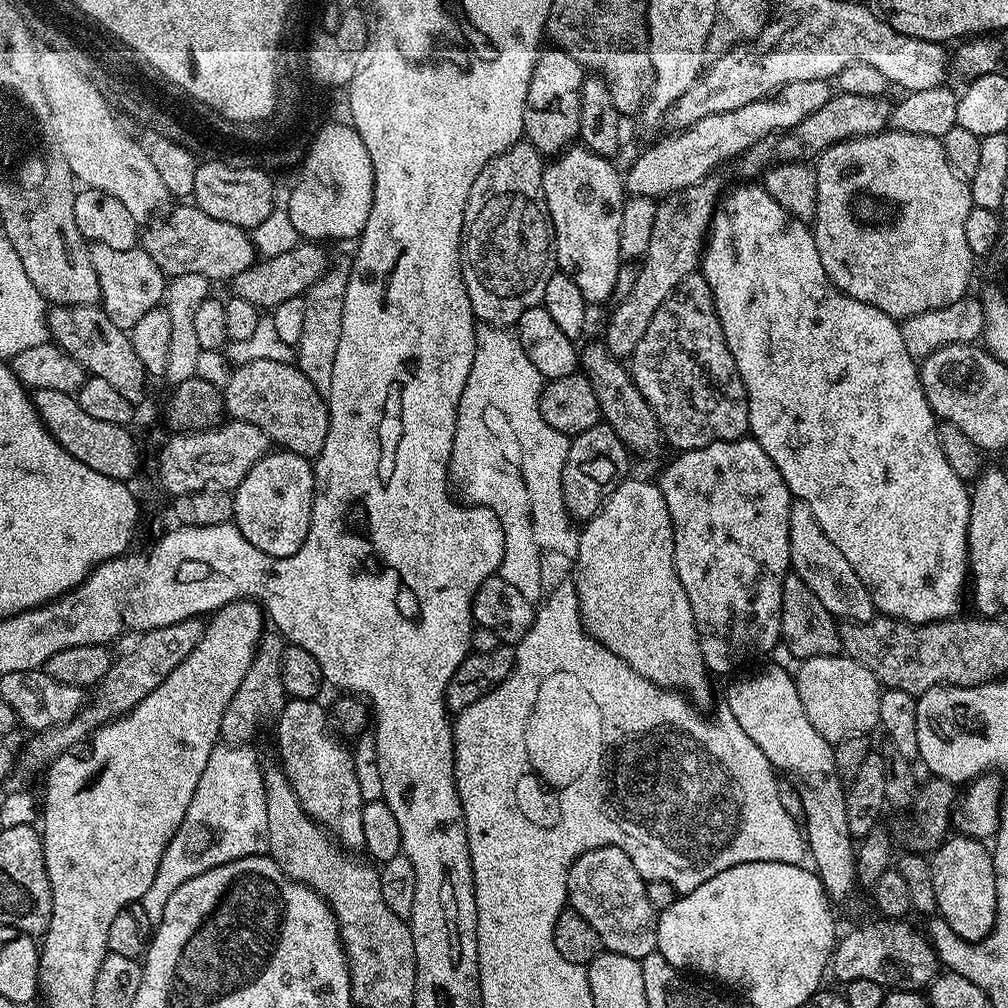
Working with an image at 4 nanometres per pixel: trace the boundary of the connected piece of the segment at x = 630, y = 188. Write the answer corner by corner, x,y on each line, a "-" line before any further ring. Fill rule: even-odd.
808,79
802,82
788,83
771,96
750,102
746,106
738,106
738,110
726,110
726,114
710,114
710,118
702,118
702,122
691,124
689,128
677,131
677,136
670,136
652,144
632,165
623,177
625,189
633,196
651,196
663,198
672,192
689,188
695,184
707,181
708,176
719,164
735,161
749,152
758,142
762,142
773,133
785,133
802,122
812,112
824,106
832,95
831,85
825,80

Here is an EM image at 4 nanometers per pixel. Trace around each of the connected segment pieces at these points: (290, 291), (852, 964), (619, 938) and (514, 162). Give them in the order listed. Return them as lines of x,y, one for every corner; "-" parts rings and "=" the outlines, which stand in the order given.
300,242
296,248
287,250
277,256
257,259
242,274
238,274
230,282
232,296
242,298
261,310
273,310
287,299
303,297
304,293
324,277
330,267
328,256
321,245
316,242
=
887,918
877,919
877,924
868,924
865,928
856,928
839,937
836,947
832,950
830,961
831,975
836,975
840,982
857,980
858,978
870,978
870,982
878,982
888,990
908,990
913,986
927,986
938,975
938,961
936,952
932,948
927,935
923,931
915,932
908,922
893,922
=
606,844
603,848
583,852
568,869
567,892
569,907
594,927
607,951
623,954
639,961
656,951
656,922
659,911
649,900
648,885
644,876
638,874
638,870
634,868
634,862
630,862
630,858
620,848
=
521,142
491,160
482,174
474,178
474,186
470,186
470,198
464,211
462,267
464,285
477,321
497,326
515,325
526,310
543,301
546,282
550,282
553,272
557,271
552,219
542,190
545,167
545,157
538,149
533,144

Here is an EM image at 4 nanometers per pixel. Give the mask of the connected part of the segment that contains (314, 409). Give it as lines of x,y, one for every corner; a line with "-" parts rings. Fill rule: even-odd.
254,361
233,367
228,385
223,385
224,410
233,420
245,420
268,436
273,445
299,456
319,456
326,442
328,406
325,397
302,374
295,363

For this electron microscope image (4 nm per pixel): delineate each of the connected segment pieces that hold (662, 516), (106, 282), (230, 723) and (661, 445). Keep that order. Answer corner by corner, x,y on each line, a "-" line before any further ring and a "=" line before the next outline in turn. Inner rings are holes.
625,478
617,488
609,494
604,500
604,505
599,512
595,512
592,519
587,521
579,529
580,545
578,546
578,554
574,561
576,567
576,576
574,575
574,583
576,586
576,597
580,603
580,619
584,622
584,627
598,642
602,642
602,646
609,648
614,654
618,654
618,658
625,660
627,664
634,670
638,670
638,674
642,674
642,678
646,678
650,682
654,682
658,686
669,690
679,690
684,694
693,694
697,692
700,696
708,696
712,692
712,688
708,685
710,673
704,655
700,649
700,635
696,629
694,622
694,610
690,610
690,598
686,598
686,590
682,590
682,582
676,573
676,563
674,562
674,530
672,529
672,519
670,518
670,510
666,506
666,498
662,494
659,483
648,480
632,480
633,478
=
92,244
88,253
94,262
94,274
98,274
100,287
99,307
114,326
130,330
150,310
161,307
166,291
166,277
158,262
146,254
143,247
130,250
113,250
110,246
=
275,630
265,631
259,648
256,650
256,657
250,662
250,670
238,686
230,706
226,706
224,717
220,723
221,737
233,746
243,745
256,732
259,724
275,721
280,715
286,703
284,690
284,653
286,641
279,632
=
603,342
588,344
578,352
579,371
590,382
590,386
594,386
594,398
598,398
603,423
609,424
614,434
622,438
625,448
635,459
637,456
644,464
652,464
660,459
663,461
666,441
663,432
660,431
658,418
646,402
646,398
642,398
636,383
632,381
631,371
620,364
623,363
610,354

